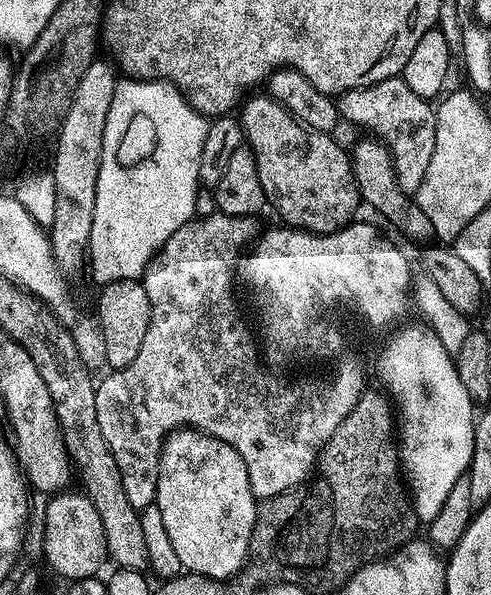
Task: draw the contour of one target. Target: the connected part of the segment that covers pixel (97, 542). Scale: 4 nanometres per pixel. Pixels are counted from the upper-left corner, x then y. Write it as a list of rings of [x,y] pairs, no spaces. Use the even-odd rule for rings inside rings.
[[[62,491],[51,496],[46,505],[46,526],[42,529],[42,549],[46,552],[46,561],[65,579],[93,577],[102,564],[107,564],[104,523],[100,523],[100,514],[87,499],[85,492],[70,493]]]

